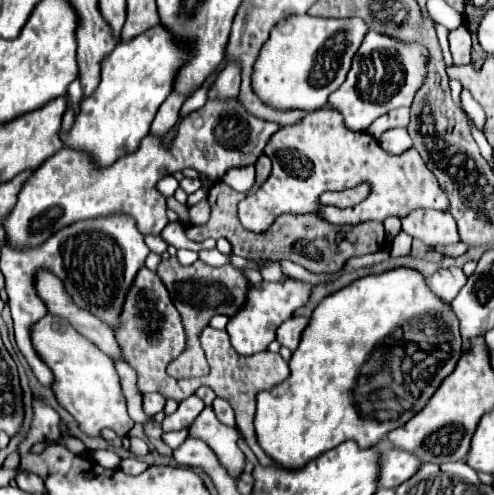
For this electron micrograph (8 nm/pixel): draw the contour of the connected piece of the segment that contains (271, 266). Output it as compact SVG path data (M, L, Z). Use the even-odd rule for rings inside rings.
M265 262L265 264L267 264L267 268L261 270L263 280L267 280L267 282L285 282L287 280L283 276L283 272L279 270L279 262Z

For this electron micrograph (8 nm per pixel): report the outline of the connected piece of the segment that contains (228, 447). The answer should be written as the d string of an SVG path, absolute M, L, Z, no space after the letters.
M207 406L197 416L193 426L189 428L189 436L205 440L211 446L211 450L215 450L215 454L219 454L219 460L223 460L227 470L231 470L231 474L235 474L235 478L239 476L239 472L243 470L243 464L245 464L245 454L237 446L239 432L235 426L221 424L215 418L211 406Z

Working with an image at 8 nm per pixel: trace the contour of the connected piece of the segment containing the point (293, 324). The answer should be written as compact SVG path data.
M291 316L277 328L277 342L281 346L287 346L291 352L297 348L297 342L301 340L303 330L309 326L307 316Z

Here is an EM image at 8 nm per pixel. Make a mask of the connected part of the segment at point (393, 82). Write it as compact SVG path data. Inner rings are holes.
M367 32L357 54L353 56L347 80L341 84L341 88L337 88L337 92L333 92L329 96L327 102L333 110L343 114L345 126L349 130L365 132L367 126L371 126L371 122L375 122L379 116L387 114L389 110L399 108L399 106L411 106L411 98L413 98L415 90L421 86L421 80L423 80L423 74L425 74L423 62L425 62L425 52L419 44L401 44L401 42L395 42L393 38L383 38L383 34Z

